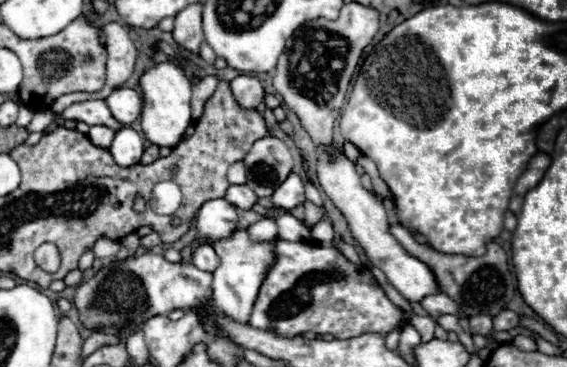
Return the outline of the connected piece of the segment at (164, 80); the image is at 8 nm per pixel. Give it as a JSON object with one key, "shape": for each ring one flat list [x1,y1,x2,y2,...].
{"shape":[[162,61,142,73,140,89,144,95,144,109,140,117,146,139,158,147,176,147,192,121,190,117,192,83,188,81,184,69,174,61]]}

